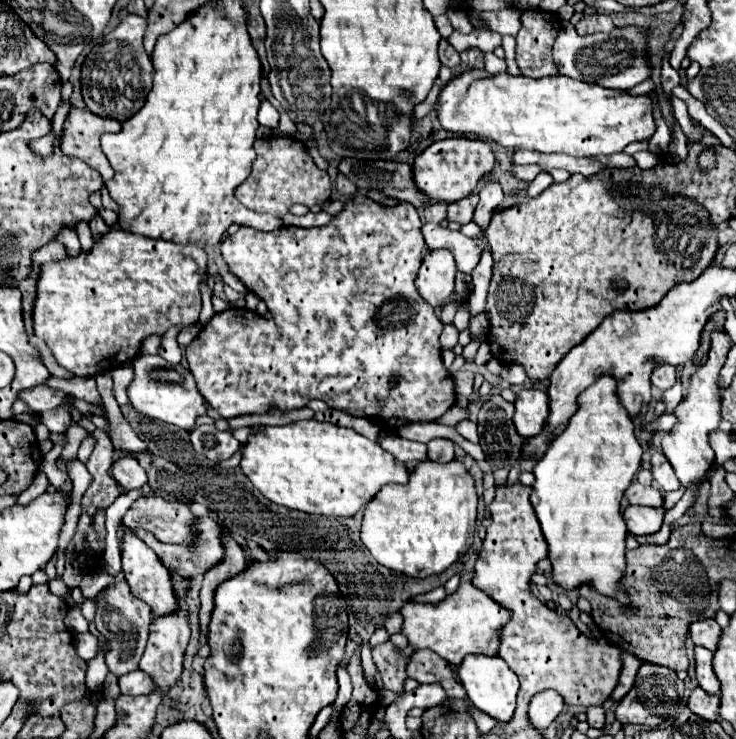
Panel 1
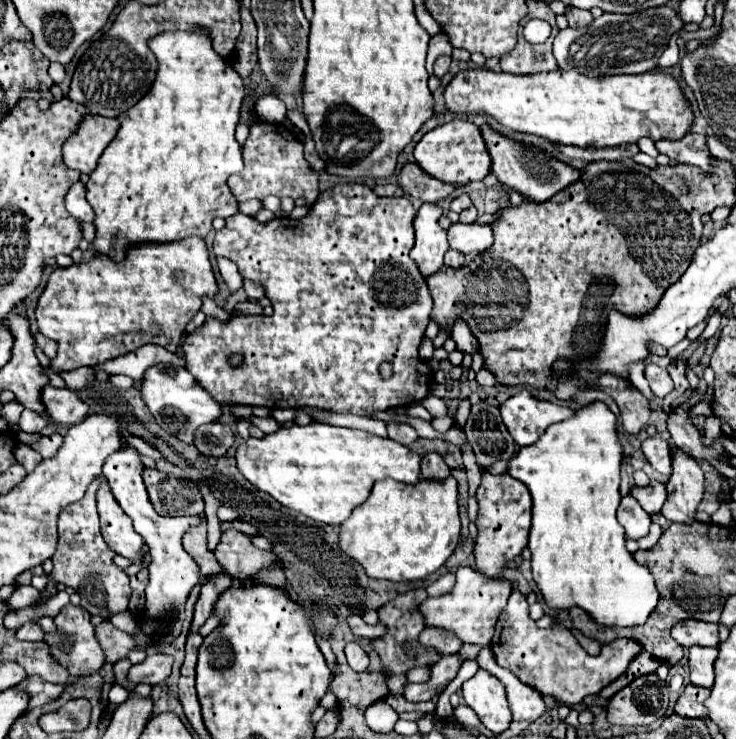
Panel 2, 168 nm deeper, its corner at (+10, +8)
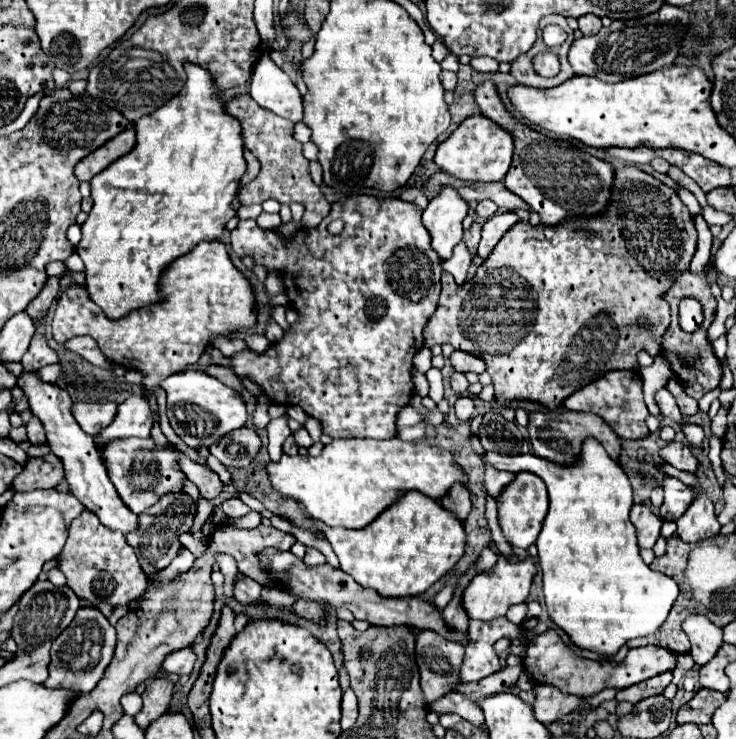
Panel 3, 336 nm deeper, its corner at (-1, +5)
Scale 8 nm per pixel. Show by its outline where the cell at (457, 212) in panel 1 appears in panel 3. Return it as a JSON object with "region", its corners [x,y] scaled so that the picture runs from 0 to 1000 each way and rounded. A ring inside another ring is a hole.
{"region":[[[659,269],[659,272],[648,275],[648,280],[645,280],[645,288],[648,288],[651,294],[656,294],[656,296],[664,296],[667,291],[673,291],[673,288],[675,288],[675,283],[678,283],[678,280],[675,280],[670,272]]]}

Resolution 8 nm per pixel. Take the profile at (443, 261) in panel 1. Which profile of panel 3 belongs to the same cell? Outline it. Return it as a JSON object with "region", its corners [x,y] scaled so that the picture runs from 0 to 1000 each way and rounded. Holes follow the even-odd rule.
{"region":[[[602,253],[575,286],[575,304],[586,318],[586,334],[599,353],[610,350],[615,334],[629,321],[626,299],[635,291],[635,275],[613,253]]]}

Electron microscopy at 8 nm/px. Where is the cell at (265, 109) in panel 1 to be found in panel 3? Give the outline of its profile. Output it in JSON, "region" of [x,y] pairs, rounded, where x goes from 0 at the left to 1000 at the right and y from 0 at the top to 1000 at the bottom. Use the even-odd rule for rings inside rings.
{"region":[[[355,74],[355,80],[349,83],[341,104],[338,129],[355,145],[376,153],[379,158],[387,158],[398,166],[412,161],[412,139],[406,120],[398,115],[390,99],[368,83],[365,74]]]}

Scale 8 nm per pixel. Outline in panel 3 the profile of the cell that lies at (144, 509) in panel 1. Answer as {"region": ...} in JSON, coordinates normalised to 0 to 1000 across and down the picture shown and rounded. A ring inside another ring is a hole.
{"region":[[[319,781],[319,789],[317,789],[317,808],[319,813],[330,816],[330,819],[341,819],[352,811],[352,802],[355,802],[355,792],[338,781]]]}

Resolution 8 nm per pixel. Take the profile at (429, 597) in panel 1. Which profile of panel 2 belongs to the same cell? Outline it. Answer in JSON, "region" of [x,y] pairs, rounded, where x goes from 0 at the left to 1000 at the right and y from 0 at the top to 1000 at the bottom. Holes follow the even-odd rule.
{"region":[[[568,796],[568,798],[557,798],[552,804],[538,806],[535,812],[530,812],[524,820],[519,820],[514,825],[516,842],[522,842],[527,847],[527,858],[519,861],[519,863],[511,863],[505,869],[505,874],[514,880],[522,901],[530,909],[527,931],[538,942],[543,942],[549,936],[549,928],[554,926],[554,920],[552,920],[554,907],[560,907],[565,901],[590,901],[598,893],[598,882],[592,877],[576,877],[568,866],[571,855],[579,850],[576,836],[571,836],[571,825],[568,825],[576,812],[579,812],[579,798]]]}

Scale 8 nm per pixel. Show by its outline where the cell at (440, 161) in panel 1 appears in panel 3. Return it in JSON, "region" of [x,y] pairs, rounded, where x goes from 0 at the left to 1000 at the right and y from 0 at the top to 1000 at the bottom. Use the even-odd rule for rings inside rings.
{"region":[[[640,156],[602,194],[594,196],[588,218],[596,223],[596,229],[626,245],[681,245],[694,223],[694,212],[694,183],[683,180],[678,169],[662,164],[656,156]]]}

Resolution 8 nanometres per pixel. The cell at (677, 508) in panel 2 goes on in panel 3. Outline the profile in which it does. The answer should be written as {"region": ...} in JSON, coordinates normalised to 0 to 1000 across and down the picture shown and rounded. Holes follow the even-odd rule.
{"region":[[[947,664],[939,686],[920,705],[920,724],[928,732],[952,732],[955,727],[977,724],[977,705],[971,700],[969,678],[958,664]]]}

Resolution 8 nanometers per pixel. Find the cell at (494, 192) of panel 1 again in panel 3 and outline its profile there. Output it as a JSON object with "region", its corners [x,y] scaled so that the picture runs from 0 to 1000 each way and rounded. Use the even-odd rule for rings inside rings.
{"region":[[[643,299],[643,304],[629,318],[629,326],[635,329],[635,334],[637,334],[643,348],[645,348],[645,332],[651,332],[651,321],[654,321],[654,302]]]}

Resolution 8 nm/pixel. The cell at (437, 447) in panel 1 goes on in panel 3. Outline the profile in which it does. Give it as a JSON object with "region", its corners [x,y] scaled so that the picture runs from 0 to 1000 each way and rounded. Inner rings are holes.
{"region":[[[621,651],[621,654],[602,670],[599,683],[602,683],[605,689],[610,689],[613,694],[618,694],[626,705],[632,705],[635,697],[637,697],[637,691],[640,691],[640,675],[637,675],[635,659]]]}

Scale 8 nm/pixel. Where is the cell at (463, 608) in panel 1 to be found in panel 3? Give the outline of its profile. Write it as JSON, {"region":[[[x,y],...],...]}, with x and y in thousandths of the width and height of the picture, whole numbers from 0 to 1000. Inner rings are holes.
{"region":[[[670,732],[664,736],[664,742],[677,751],[675,762],[667,770],[648,775],[626,808],[626,819],[635,827],[637,838],[648,838],[648,840],[670,840],[675,835],[683,835],[694,819],[713,816],[721,797],[724,778],[727,778],[727,765],[721,756],[692,759],[679,750]]]}

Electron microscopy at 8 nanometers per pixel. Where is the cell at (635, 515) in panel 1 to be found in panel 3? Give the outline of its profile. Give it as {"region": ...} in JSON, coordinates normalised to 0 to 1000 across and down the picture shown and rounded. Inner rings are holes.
{"region":[[[865,681],[857,689],[857,708],[865,716],[865,729],[868,729],[868,740],[885,743],[895,727],[898,719],[898,700],[893,700],[876,681]]]}

